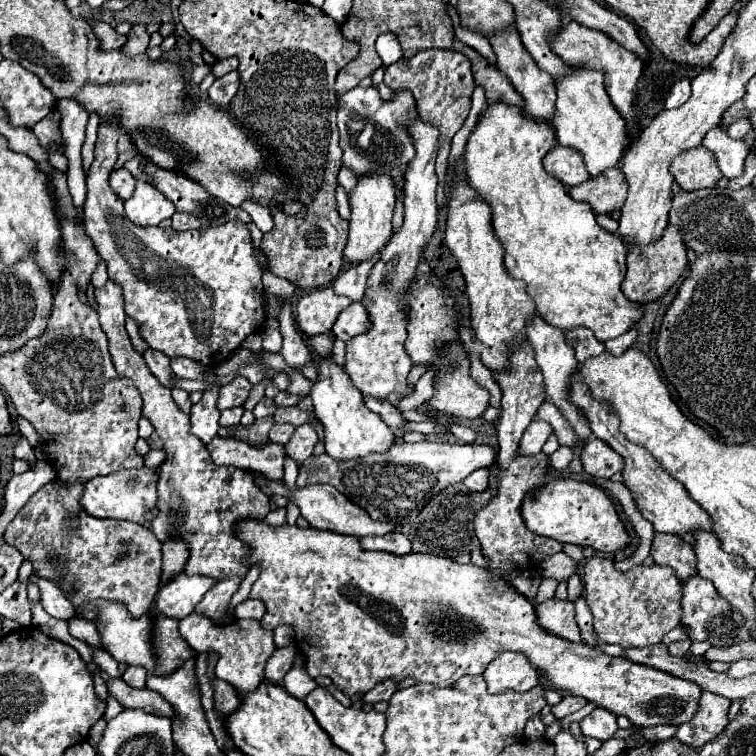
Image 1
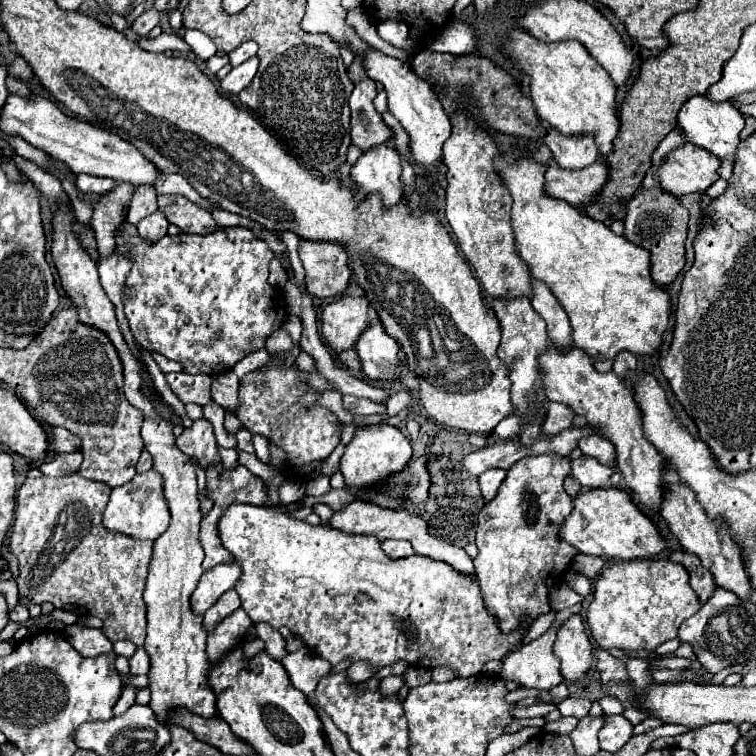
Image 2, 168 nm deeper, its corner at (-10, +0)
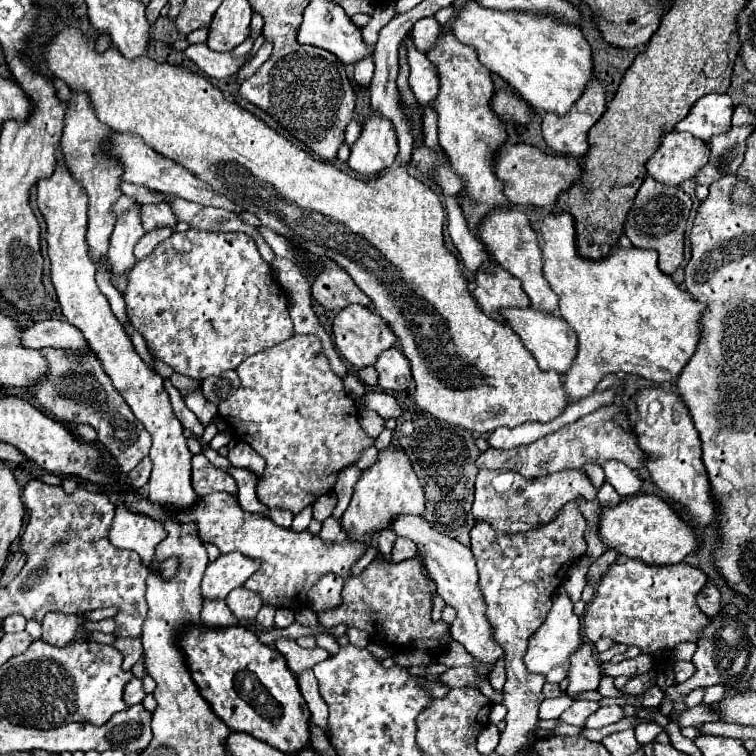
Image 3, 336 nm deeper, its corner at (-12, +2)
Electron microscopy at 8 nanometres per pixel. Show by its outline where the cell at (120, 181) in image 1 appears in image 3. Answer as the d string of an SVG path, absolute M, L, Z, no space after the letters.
M156 203L156 205L142 207L142 225L146 231L158 229L158 227L174 229L176 223L178 223L178 219L172 213L172 207L168 203Z

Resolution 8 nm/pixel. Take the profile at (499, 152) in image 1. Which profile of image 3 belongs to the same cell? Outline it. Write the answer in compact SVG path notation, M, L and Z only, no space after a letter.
M548 213L540 223L532 225L544 239L544 277L550 283L552 291L558 295L560 315L574 327L578 335L578 353L574 357L572 367L566 373L564 389L572 401L580 401L588 397L594 387L606 377L616 373L632 373L644 377L652 383L666 385L674 383L690 361L700 343L700 319L704 315L706 305L698 303L690 297L690 293L682 291L670 275L658 269L658 253L646 249L620 249L614 247L610 257L600 261L588 261L576 257L574 245L574 219L568 213L552 215Z

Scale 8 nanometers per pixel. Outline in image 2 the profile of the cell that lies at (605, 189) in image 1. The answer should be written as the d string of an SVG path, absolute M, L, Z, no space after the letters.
M548 159L546 163L546 193L576 207L586 207L596 201L602 193L602 187L608 183L608 163L596 161L580 171L566 171L558 167L554 159Z

